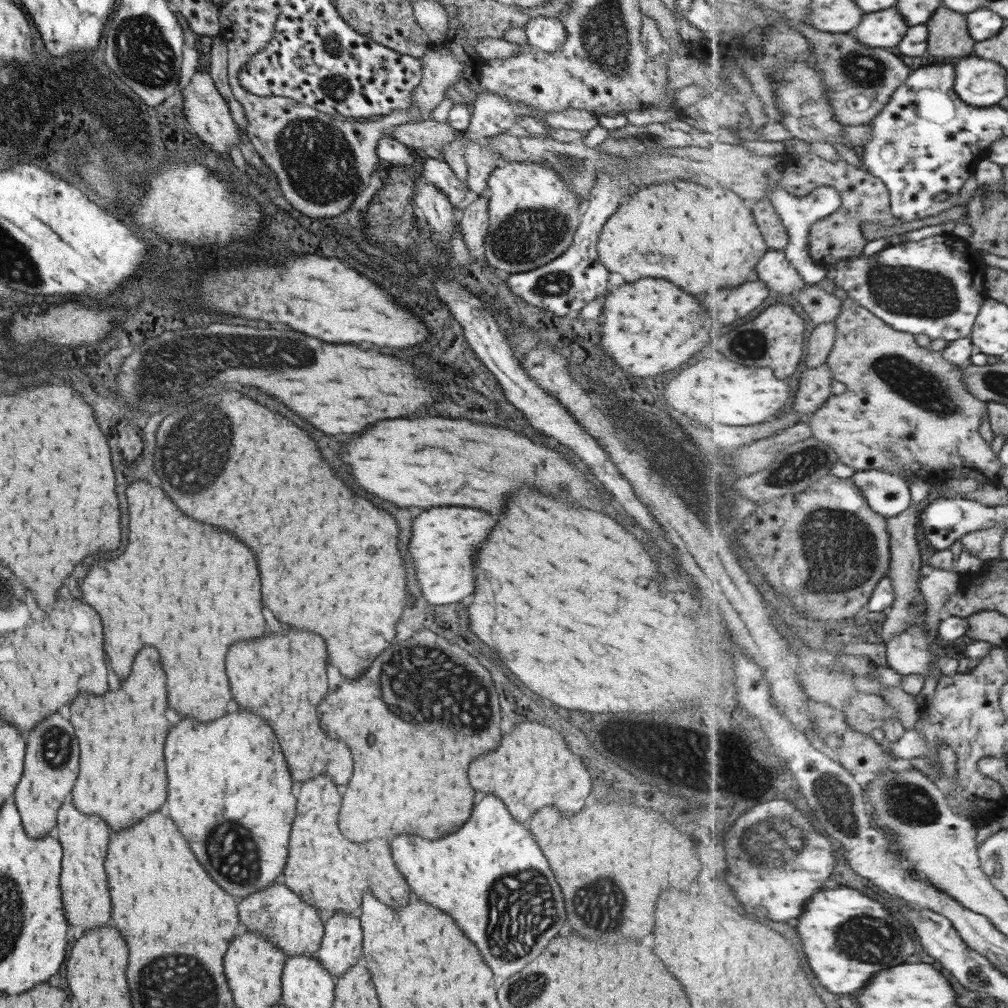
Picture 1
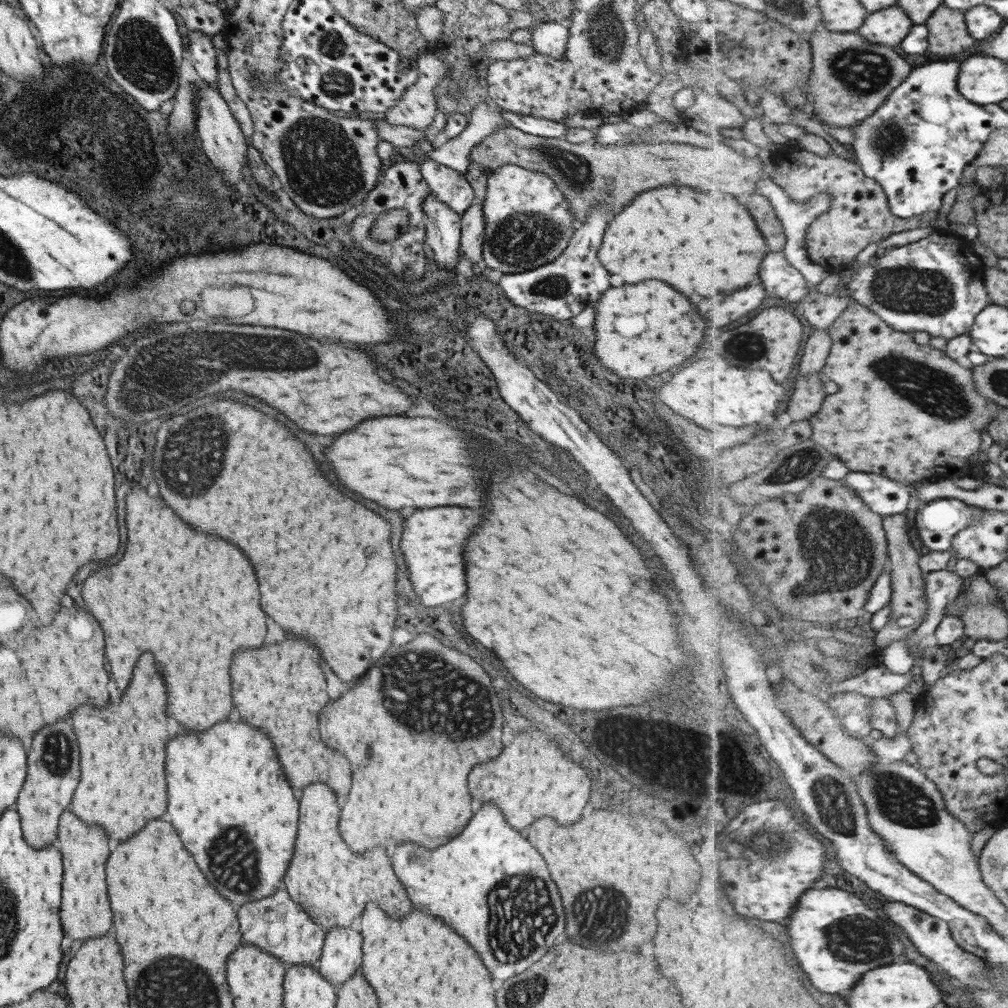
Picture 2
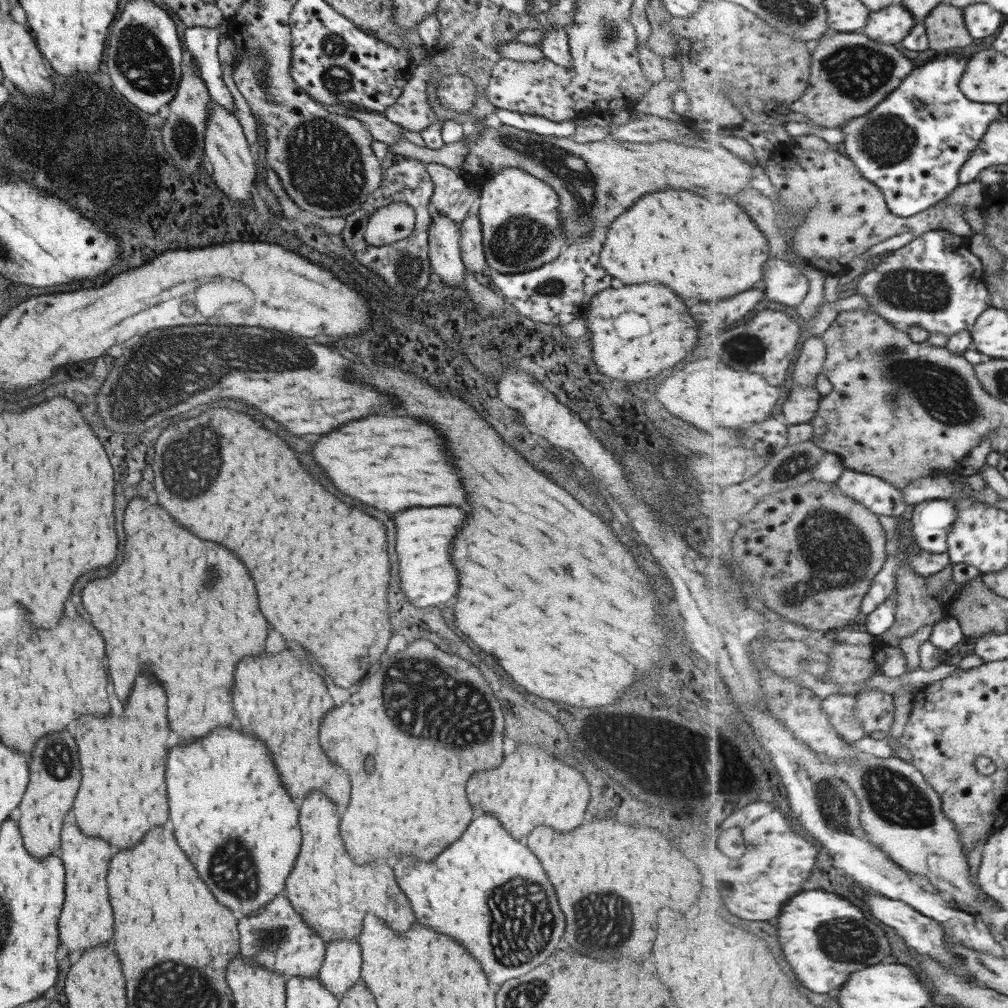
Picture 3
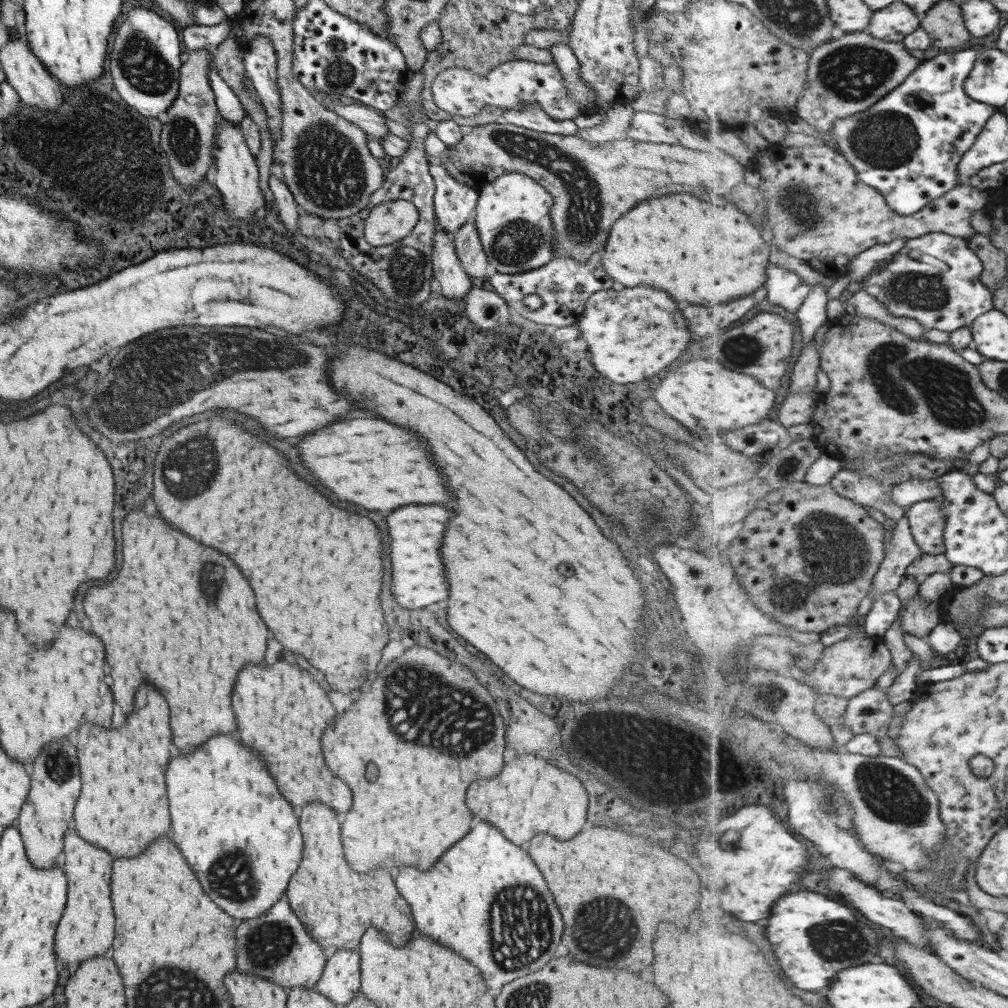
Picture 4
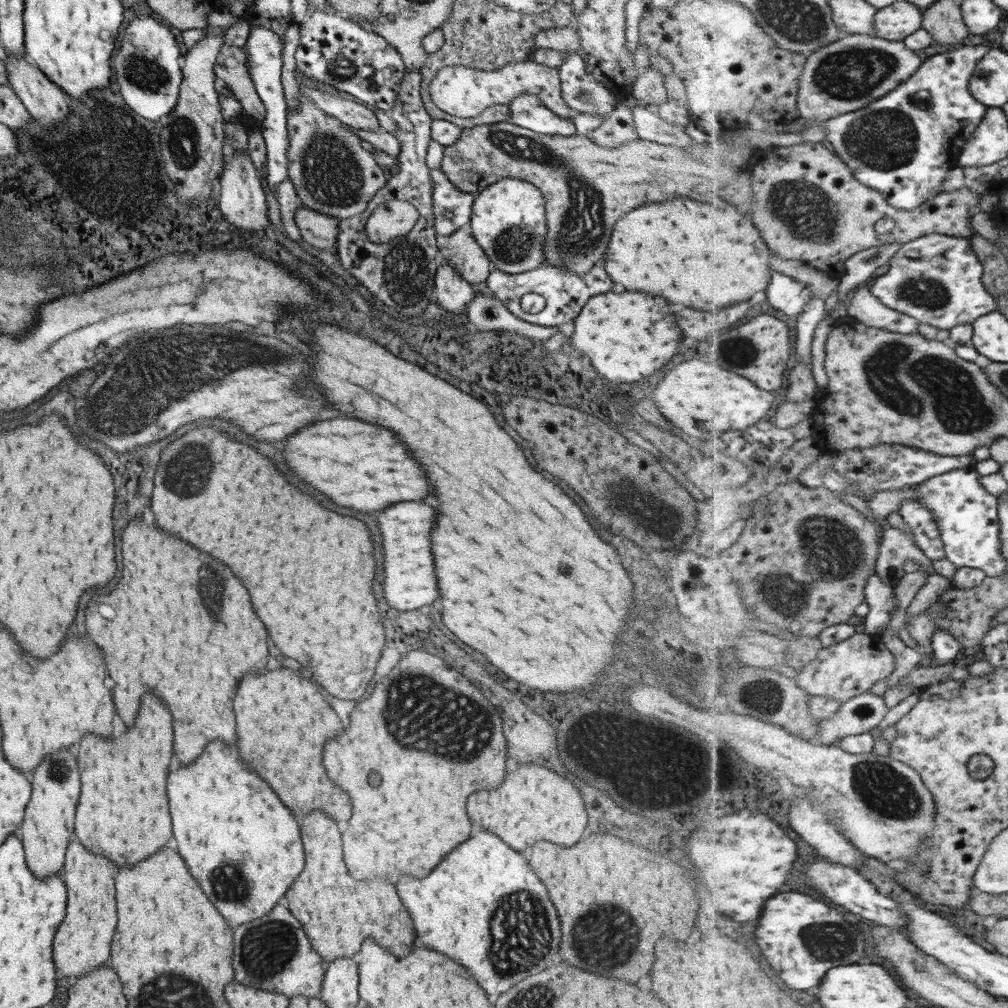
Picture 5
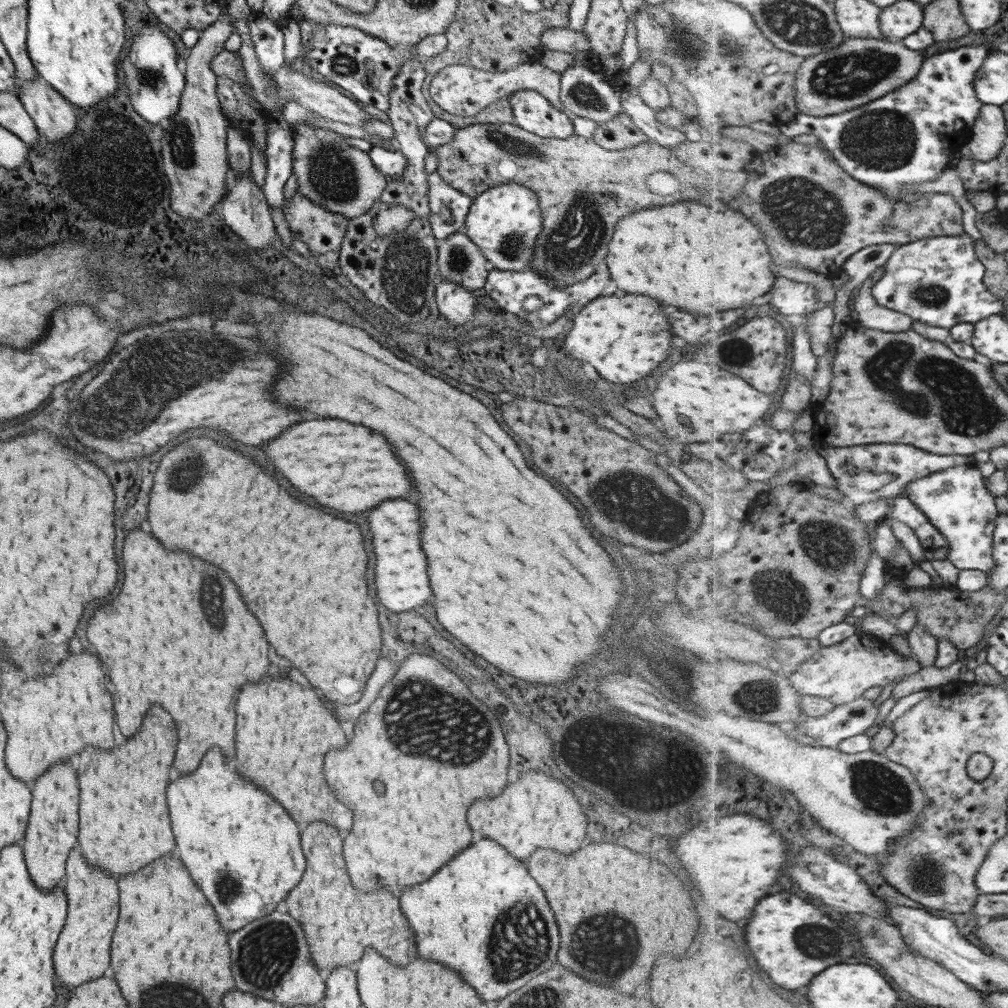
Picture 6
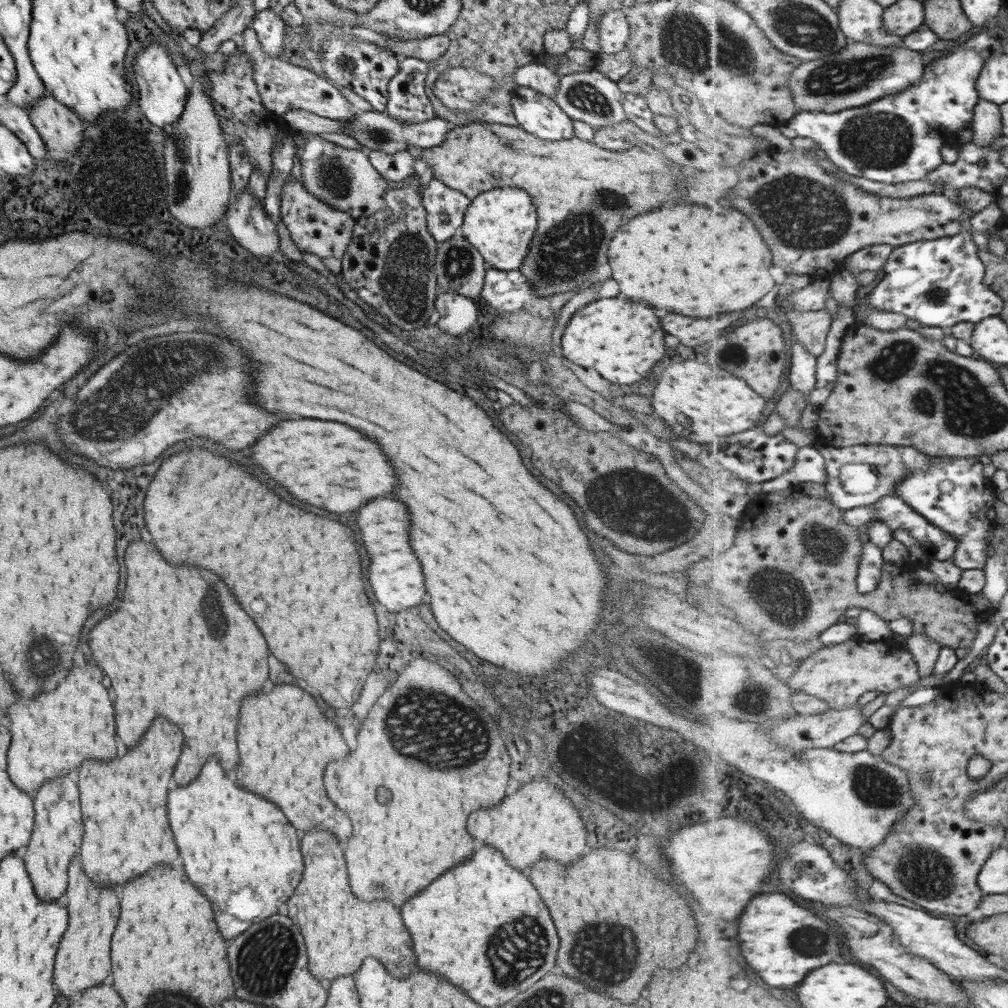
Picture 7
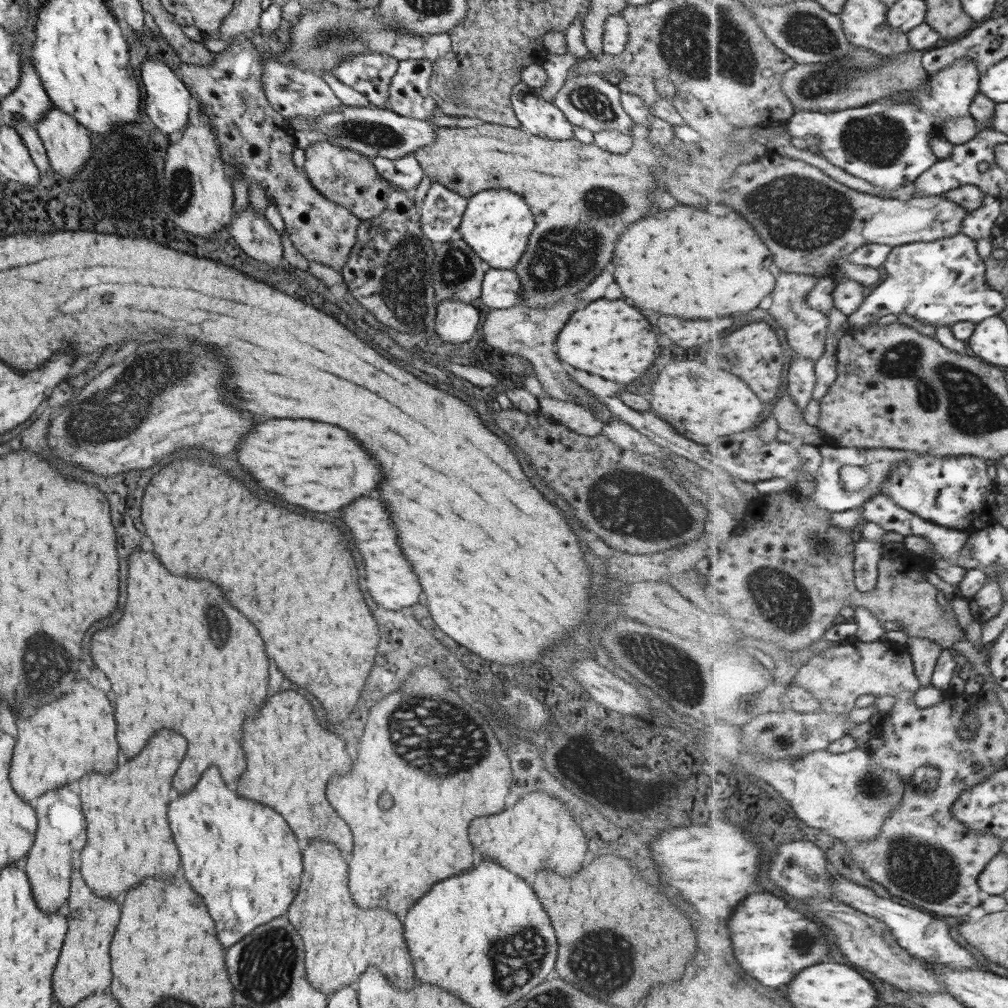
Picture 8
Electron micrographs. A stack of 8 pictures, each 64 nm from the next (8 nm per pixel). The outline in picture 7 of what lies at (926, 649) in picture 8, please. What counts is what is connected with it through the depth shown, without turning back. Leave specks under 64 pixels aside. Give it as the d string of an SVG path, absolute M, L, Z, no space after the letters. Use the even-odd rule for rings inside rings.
M916 633L908 637L908 651L916 658L921 677L935 673L943 647L939 640L924 633Z

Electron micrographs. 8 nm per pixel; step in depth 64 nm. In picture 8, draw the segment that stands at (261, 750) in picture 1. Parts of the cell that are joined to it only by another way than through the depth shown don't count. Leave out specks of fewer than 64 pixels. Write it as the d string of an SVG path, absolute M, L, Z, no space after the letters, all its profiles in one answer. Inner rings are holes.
M210 766L194 790L180 794L168 806L168 820L172 836L180 850L180 862L184 876L190 886L206 900L210 914L216 922L218 938L224 946L232 946L250 934L256 927L269 923L276 917L285 916L292 905L302 876L302 854L294 832L290 832L288 822L276 814L276 810L252 802L228 790L226 782L220 778L220 770Z

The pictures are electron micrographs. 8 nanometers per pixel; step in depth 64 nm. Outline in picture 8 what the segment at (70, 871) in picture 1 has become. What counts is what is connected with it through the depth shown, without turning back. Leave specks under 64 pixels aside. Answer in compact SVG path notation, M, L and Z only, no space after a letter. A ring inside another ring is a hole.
M78 870L70 875L70 894L65 908L68 934L60 950L60 958L54 970L54 996L62 1006L74 1006L82 998L102 992L112 982L110 972L110 940L120 920L120 906L110 898L98 898L84 882Z

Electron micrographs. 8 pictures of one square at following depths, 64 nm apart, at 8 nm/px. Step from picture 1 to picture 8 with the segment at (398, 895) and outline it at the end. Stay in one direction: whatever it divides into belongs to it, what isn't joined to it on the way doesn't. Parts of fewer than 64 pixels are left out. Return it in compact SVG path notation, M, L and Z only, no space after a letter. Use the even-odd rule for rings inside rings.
M314 840L308 842L308 848L304 850L304 874L300 883L300 890L296 893L292 905L288 909L286 917L296 930L302 935L304 941L304 966L308 982L316 989L328 995L336 989L342 989L344 985L356 984L356 978L366 970L368 964L376 964L396 986L410 988L414 978L414 966L412 958L406 950L404 942L404 926L398 920L396 914L374 908L374 910L362 910L354 904L348 892L348 866L342 858L342 852L334 842L330 840Z

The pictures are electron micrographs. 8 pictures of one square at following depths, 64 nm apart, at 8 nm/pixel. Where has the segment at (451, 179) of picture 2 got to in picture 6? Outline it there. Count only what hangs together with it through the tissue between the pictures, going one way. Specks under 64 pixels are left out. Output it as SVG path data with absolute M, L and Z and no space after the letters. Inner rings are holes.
M437 172L428 175L430 224L437 239L458 233L466 224L473 199L446 183Z

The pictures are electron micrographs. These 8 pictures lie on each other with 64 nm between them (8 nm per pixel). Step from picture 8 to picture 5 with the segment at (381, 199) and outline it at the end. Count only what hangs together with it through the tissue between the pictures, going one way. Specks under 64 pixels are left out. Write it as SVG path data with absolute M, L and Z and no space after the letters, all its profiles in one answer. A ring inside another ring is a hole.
M300 92L298 96L300 107L287 109L287 130L288 130L288 158L287 174L292 182L298 199L303 206L310 210L318 210L320 214L328 214L332 218L350 218L370 209L370 201L386 184L386 174L374 159L374 154L362 147L362 139L353 131L352 127L342 123L326 111L322 111L314 105L314 101Z

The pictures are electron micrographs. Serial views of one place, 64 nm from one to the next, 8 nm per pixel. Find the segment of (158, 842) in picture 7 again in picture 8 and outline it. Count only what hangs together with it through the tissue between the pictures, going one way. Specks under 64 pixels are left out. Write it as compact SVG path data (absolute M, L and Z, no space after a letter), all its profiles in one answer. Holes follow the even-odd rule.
M158 730L154 738L146 744L146 750L138 754L138 758L130 758L124 764L116 766L110 774L86 774L80 778L80 798L82 798L82 810L88 822L88 848L82 850L82 876L86 884L94 890L98 896L110 896L116 898L122 892L142 882L146 876L160 874L172 876L178 868L178 850L172 840L170 828L168 828L168 802L170 802L170 784L174 778L174 772L178 770L182 758L186 752L186 738L178 734L176 730Z

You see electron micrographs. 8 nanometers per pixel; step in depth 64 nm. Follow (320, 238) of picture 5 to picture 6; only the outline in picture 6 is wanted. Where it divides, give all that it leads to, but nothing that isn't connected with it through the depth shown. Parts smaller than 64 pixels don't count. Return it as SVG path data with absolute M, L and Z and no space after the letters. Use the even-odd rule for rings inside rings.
M296 190L294 199L288 206L282 206L282 213L284 219L288 222L288 228L294 233L298 233L302 242L308 245L310 251L318 254L325 254L326 252L340 252L342 248L342 237L346 235L348 229L348 218L344 214L336 214L310 202L304 196L301 196L300 190Z

